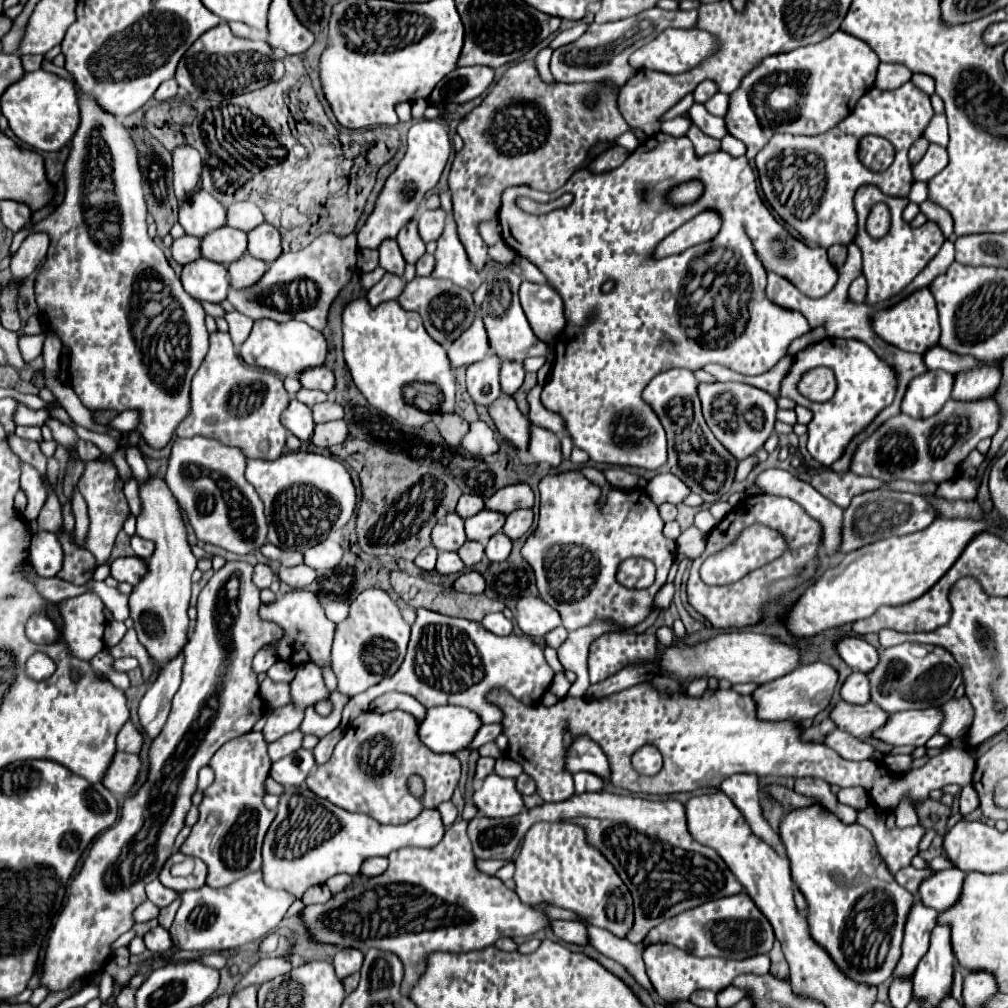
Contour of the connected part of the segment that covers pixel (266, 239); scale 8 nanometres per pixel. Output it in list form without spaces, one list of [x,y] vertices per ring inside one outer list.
[[[268,223],[252,229],[252,233],[248,233],[248,253],[266,263],[276,261],[282,255],[280,231]]]

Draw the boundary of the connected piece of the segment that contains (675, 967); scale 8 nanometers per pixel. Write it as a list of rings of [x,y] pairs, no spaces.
[[[656,943],[656,945],[648,945],[644,949],[643,960],[645,963],[646,973],[654,985],[654,989],[658,991],[660,999],[664,1001],[682,1001],[682,999],[690,999],[692,993],[696,991],[714,991],[720,993],[722,989],[726,989],[728,985],[732,985],[732,981],[738,975],[744,973],[754,973],[754,975],[766,975],[770,971],[770,957],[768,955],[756,955],[756,957],[748,957],[742,961],[734,961],[734,959],[720,959],[720,957],[696,957],[690,955],[682,949],[678,949],[676,945],[668,945],[668,943]]]

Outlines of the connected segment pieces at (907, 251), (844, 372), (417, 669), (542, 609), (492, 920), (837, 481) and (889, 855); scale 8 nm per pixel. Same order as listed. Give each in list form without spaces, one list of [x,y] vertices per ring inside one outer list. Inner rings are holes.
[[[862,185],[860,193],[856,193],[856,201],[854,201],[858,218],[856,243],[862,249],[862,274],[868,281],[866,303],[880,303],[880,301],[886,301],[886,299],[898,295],[900,291],[904,291],[904,287],[908,287],[912,283],[912,279],[936,257],[936,253],[940,251],[940,247],[944,243],[944,235],[936,223],[926,221],[922,227],[914,229],[910,223],[902,219],[901,213],[908,203],[908,198],[888,197],[874,185]],[[879,202],[888,205],[890,229],[884,237],[874,239],[866,231],[866,219],[872,211],[872,206]]]
[[[826,337],[796,353],[790,371],[780,383],[780,395],[790,397],[798,405],[804,405],[814,413],[812,421],[808,423],[808,451],[824,467],[830,467],[834,461],[838,461],[844,455],[848,443],[858,433],[862,433],[882,409],[886,409],[894,401],[896,383],[898,383],[896,369],[886,361],[878,359],[878,355],[866,343],[856,339]],[[820,365],[830,367],[834,371],[838,387],[836,387],[836,395],[830,401],[812,403],[796,391],[796,385],[806,371]]]
[[[420,607],[416,611],[408,651],[400,669],[394,675],[384,677],[376,687],[370,687],[368,691],[352,697],[344,707],[342,723],[346,725],[360,713],[368,711],[368,705],[388,691],[408,693],[416,697],[426,709],[440,705],[458,705],[474,711],[482,719],[482,723],[500,723],[504,713],[500,711],[500,707],[488,701],[488,693],[500,689],[508,691],[512,697],[526,705],[536,705],[548,691],[552,677],[554,673],[548,667],[540,645],[536,645],[530,637],[500,637],[490,633],[476,621],[448,617]]]
[[[522,597],[516,611],[518,627],[530,637],[544,637],[562,623],[560,613],[556,613],[556,609],[550,607],[542,597]]]
[[[456,819],[450,829],[446,829],[446,837],[430,849],[418,847],[404,847],[390,855],[388,869],[374,879],[364,877],[362,873],[354,875],[352,883],[332,895],[330,901],[318,905],[306,905],[300,911],[300,919],[308,929],[308,935],[314,943],[326,945],[340,945],[340,949],[360,949],[366,953],[370,947],[380,951],[390,951],[398,955],[404,965],[404,979],[400,985],[400,995],[408,997],[416,981],[426,971],[426,961],[430,953],[444,951],[444,953],[468,953],[480,951],[484,947],[494,945],[500,937],[518,937],[518,935],[532,935],[548,925],[548,919],[534,911],[532,907],[524,905],[518,895],[508,889],[498,877],[486,875],[476,867],[476,855],[472,853],[468,835],[466,835],[466,821]]]
[[[826,469],[826,471],[814,473],[814,475],[800,473],[798,477],[808,481],[816,491],[820,491],[826,499],[834,501],[842,509],[844,509],[844,505],[848,505],[848,501],[856,493],[864,493],[868,489],[880,489],[884,485],[880,479],[860,477],[860,475],[854,475],[852,471],[836,473],[836,471],[828,471]]]
[[[872,805],[862,811],[862,821],[864,821],[864,827],[872,831],[880,857],[888,865],[890,873],[896,873],[898,869],[908,867],[912,857],[918,855],[918,843],[926,833],[920,825],[908,827],[908,829],[894,827],[888,831],[884,825],[884,813],[880,813]]]

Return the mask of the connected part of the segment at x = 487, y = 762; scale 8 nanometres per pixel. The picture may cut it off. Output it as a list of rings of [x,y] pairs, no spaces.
[[[480,757],[478,767],[476,767],[476,779],[480,781],[486,775],[490,775],[494,771],[494,763],[496,763],[496,759],[492,759],[492,757]]]

